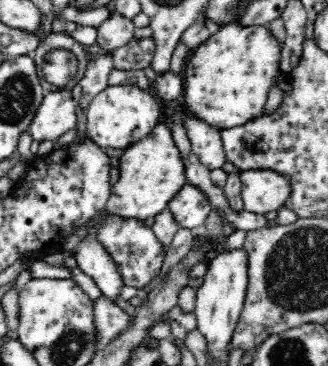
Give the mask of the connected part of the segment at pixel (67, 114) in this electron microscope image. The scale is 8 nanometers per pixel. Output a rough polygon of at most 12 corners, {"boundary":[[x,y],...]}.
{"boundary":[[46,92],[27,128],[39,143],[73,130],[71,92]]}

